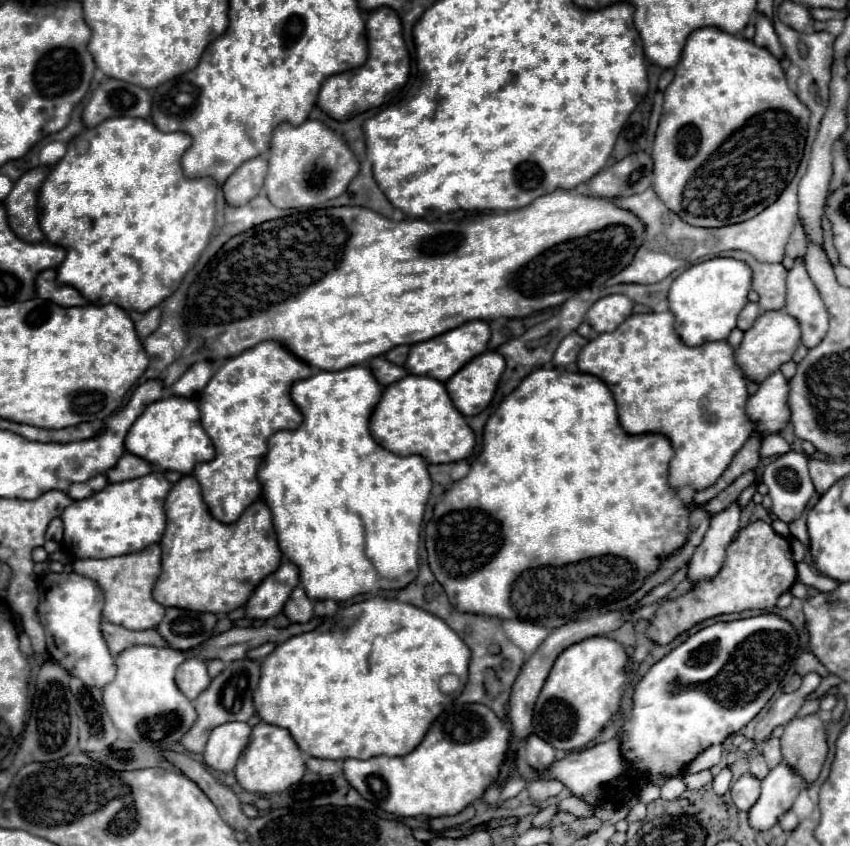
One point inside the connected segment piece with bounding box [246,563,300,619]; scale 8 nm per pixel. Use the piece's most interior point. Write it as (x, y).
(268, 600)

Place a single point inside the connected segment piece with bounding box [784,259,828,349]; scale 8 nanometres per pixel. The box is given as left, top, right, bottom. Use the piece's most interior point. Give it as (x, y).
(802, 300)

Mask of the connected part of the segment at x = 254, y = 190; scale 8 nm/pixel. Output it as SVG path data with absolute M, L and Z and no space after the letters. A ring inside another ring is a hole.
M254 157L240 165L224 183L224 197L230 205L246 205L262 191L266 177L266 157Z

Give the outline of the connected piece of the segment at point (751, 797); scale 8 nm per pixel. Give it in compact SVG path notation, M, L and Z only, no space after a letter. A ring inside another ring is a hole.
M744 773L738 781L732 783L730 793L732 793L732 801L740 811L750 811L754 801L758 801L760 797L760 779L756 779L750 773Z

